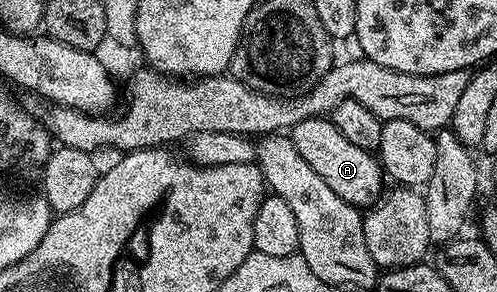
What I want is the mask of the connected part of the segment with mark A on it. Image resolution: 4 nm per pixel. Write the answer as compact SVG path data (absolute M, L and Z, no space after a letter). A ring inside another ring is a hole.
M328 117L308 118L295 124L291 137L300 155L336 195L358 208L377 205L386 189L387 178L376 153L359 148L359 144L351 144L351 140L347 140L347 136L343 136Z

